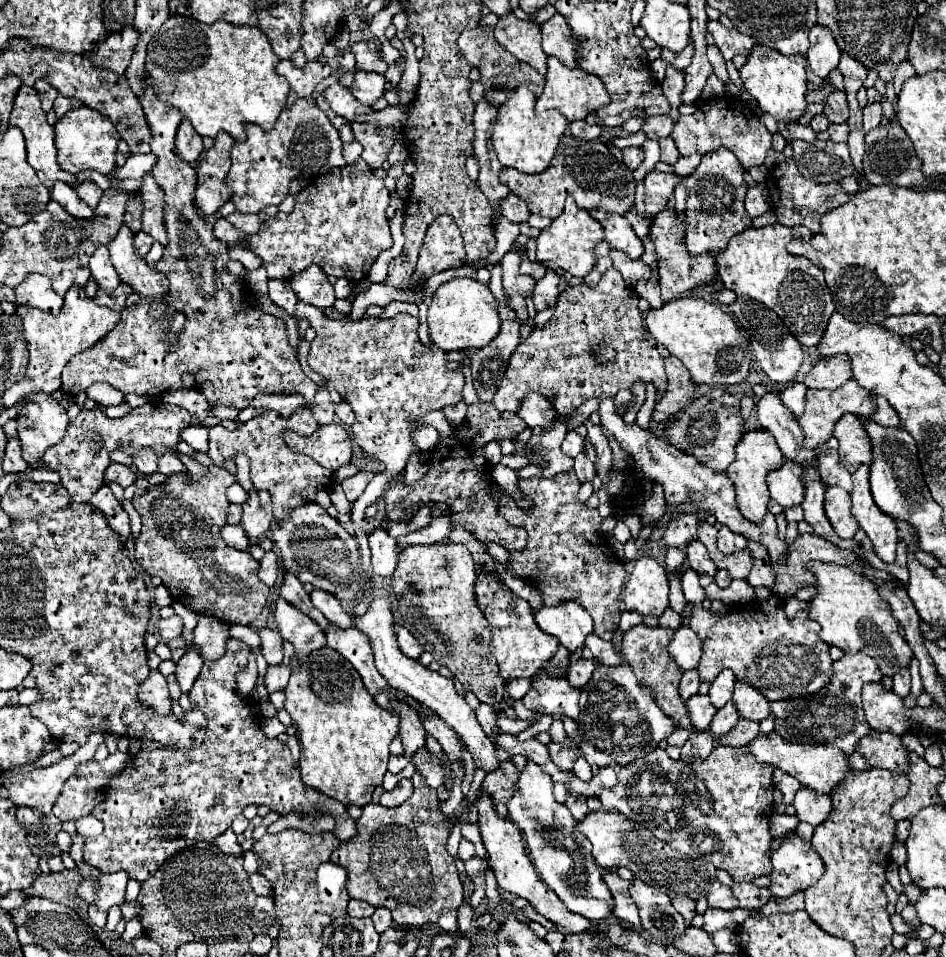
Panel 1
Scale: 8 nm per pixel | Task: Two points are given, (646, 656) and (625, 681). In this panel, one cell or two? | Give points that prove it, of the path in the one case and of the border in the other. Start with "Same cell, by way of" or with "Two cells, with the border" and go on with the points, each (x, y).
Two cells, with the border (624, 660), (632, 667), (638, 682), (641, 685), (647, 686), (652, 691), (656, 704), (664, 711), (664, 714), (667, 714), (674, 721), (677, 727)

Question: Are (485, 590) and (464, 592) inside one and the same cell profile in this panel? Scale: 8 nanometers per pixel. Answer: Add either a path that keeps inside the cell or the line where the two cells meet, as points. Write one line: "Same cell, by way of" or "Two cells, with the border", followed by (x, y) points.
Two cells, with the border (477, 571), (475, 583), (476, 600), (490, 623), (490, 650), (498, 663), (499, 669)

